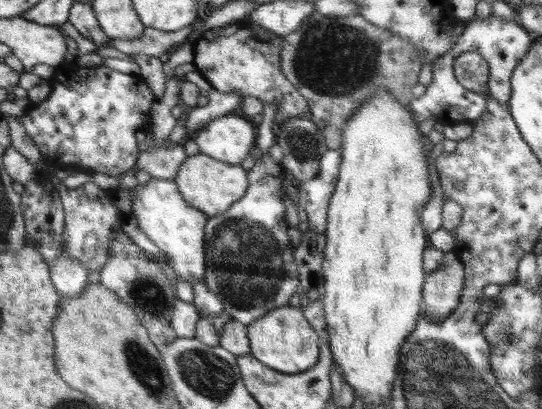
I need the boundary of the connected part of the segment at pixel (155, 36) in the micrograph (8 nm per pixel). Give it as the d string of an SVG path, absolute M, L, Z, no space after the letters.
M197 21L172 32L146 26L140 38L133 38L132 40L113 38L109 46L129 55L148 54L148 56L159 57L164 52L167 52L171 46L174 46L174 44L182 44L187 41L187 37L194 30L196 23Z

